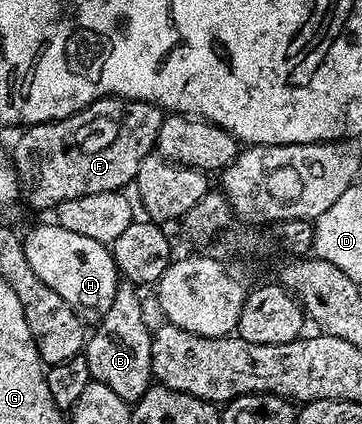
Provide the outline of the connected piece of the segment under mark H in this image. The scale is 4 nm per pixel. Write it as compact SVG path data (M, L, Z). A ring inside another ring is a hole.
M57 222L36 224L23 237L26 262L54 294L58 294L85 322L98 322L110 310L118 287L118 271L109 245L66 229Z

